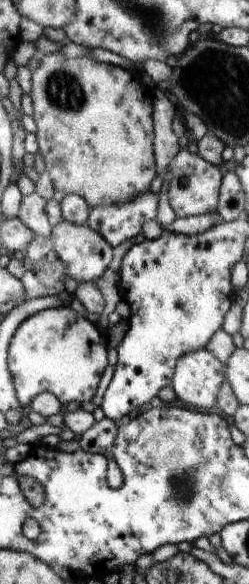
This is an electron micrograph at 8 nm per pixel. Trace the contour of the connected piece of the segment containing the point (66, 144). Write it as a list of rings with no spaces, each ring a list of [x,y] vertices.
[[[55,51],[51,54],[44,54],[39,59],[39,66],[32,73],[32,92],[30,98],[34,105],[34,118],[36,122],[36,141],[39,152],[44,158],[46,171],[50,174],[55,190],[60,190],[64,194],[78,194],[86,200],[89,207],[102,206],[102,204],[124,204],[130,202],[136,196],[142,197],[144,192],[150,190],[150,183],[156,178],[156,162],[153,154],[153,118],[152,118],[152,93],[151,89],[145,87],[137,73],[128,72],[118,66],[97,62],[90,57],[68,58],[62,52]]]

